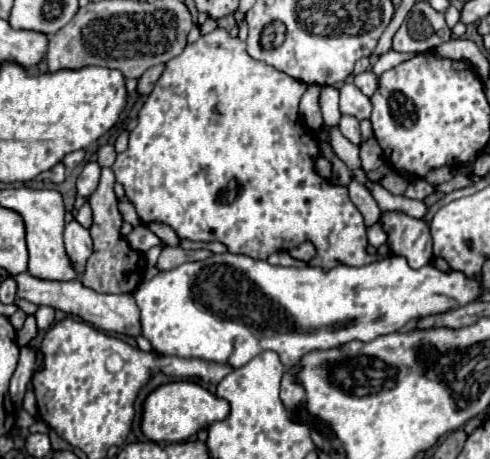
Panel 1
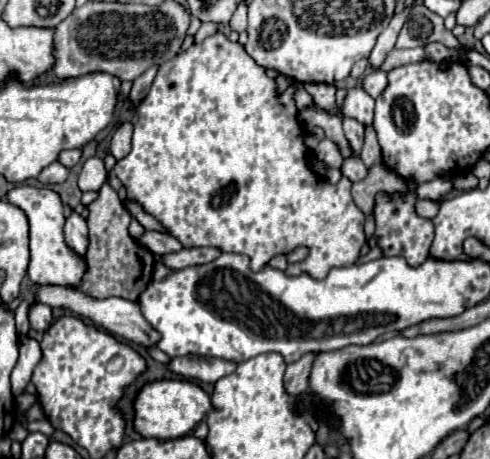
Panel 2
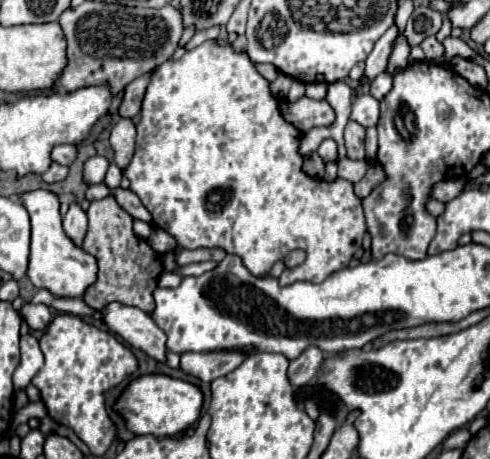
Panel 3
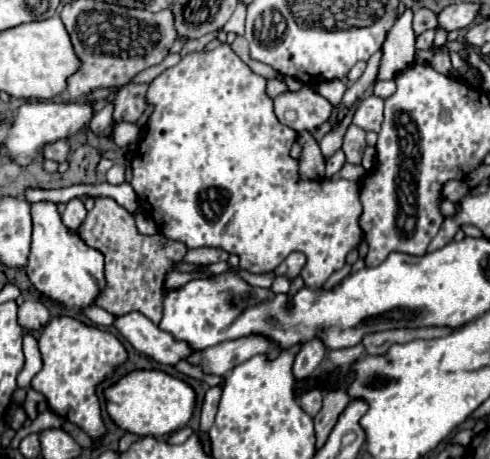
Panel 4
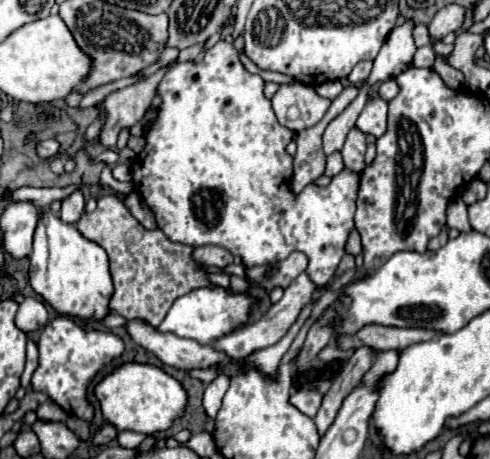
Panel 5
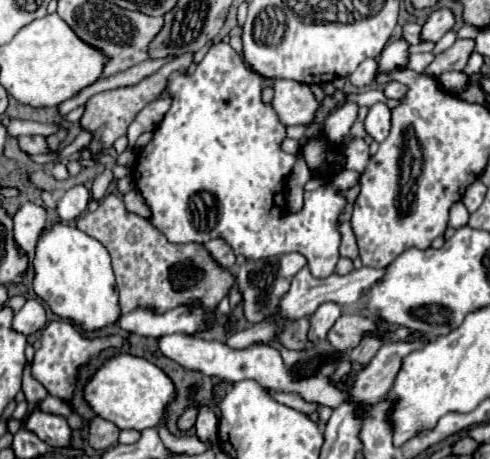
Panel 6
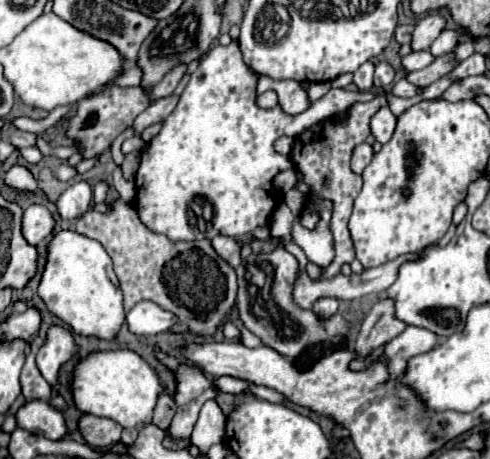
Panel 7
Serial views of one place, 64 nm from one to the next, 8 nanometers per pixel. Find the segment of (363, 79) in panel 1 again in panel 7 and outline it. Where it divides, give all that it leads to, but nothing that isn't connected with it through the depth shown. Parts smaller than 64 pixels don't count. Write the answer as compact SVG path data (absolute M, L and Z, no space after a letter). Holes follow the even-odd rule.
M398 80L392 90L390 90L394 96L402 96L402 98L414 98L418 92L416 92L416 86L406 82L406 80Z

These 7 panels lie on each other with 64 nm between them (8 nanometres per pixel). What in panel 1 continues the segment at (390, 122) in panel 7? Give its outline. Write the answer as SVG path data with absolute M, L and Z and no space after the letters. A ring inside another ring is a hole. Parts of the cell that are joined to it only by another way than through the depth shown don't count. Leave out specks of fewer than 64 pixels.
M346 82L340 88L340 112L354 116L358 120L368 120L368 116L372 112L372 102L354 84Z

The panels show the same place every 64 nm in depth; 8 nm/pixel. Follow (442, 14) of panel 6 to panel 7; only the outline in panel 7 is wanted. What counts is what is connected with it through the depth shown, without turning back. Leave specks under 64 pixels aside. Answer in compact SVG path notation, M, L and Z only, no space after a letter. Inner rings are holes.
M428 14L424 16L422 20L416 22L414 26L414 32L412 32L412 50L418 52L418 50L428 50L430 44L438 38L438 34L444 30L446 26L446 20L438 14Z

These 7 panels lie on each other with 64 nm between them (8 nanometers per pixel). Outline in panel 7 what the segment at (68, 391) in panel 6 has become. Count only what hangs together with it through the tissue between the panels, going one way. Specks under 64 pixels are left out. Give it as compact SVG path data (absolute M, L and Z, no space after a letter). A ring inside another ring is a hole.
M52 326L48 330L46 344L36 354L38 368L42 376L48 380L48 384L54 384L60 364L70 360L74 356L74 350L76 350L76 344L70 330L60 328L60 326Z

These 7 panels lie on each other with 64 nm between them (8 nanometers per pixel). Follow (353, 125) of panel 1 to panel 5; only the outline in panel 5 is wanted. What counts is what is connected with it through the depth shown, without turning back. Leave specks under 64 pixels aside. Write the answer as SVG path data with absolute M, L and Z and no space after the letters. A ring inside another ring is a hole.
M352 128L344 148L342 148L342 158L344 158L344 166L348 170L354 172L362 172L366 162L364 162L364 154L366 154L366 134L360 132L358 128Z

